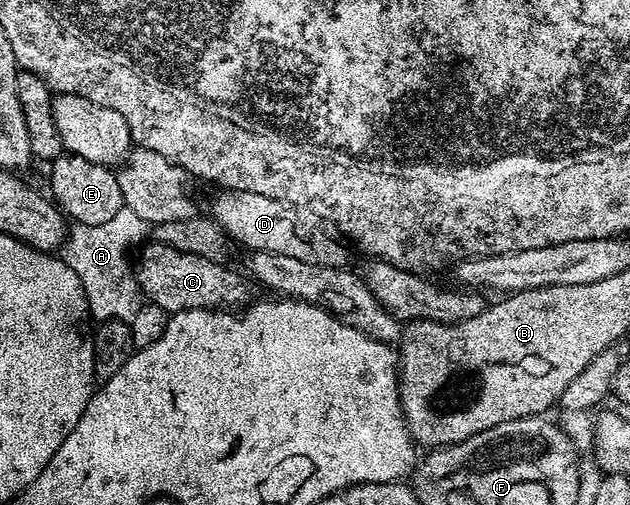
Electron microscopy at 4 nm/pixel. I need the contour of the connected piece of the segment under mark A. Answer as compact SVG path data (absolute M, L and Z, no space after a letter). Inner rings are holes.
M124 206L105 224L72 225L63 239L61 257L73 272L77 272L77 280L81 280L81 288L85 288L85 300L91 309L92 319L106 320L121 318L129 320L138 312L141 305L139 282L135 278L132 259L127 259L131 245L142 236L145 223L137 218L133 208Z

